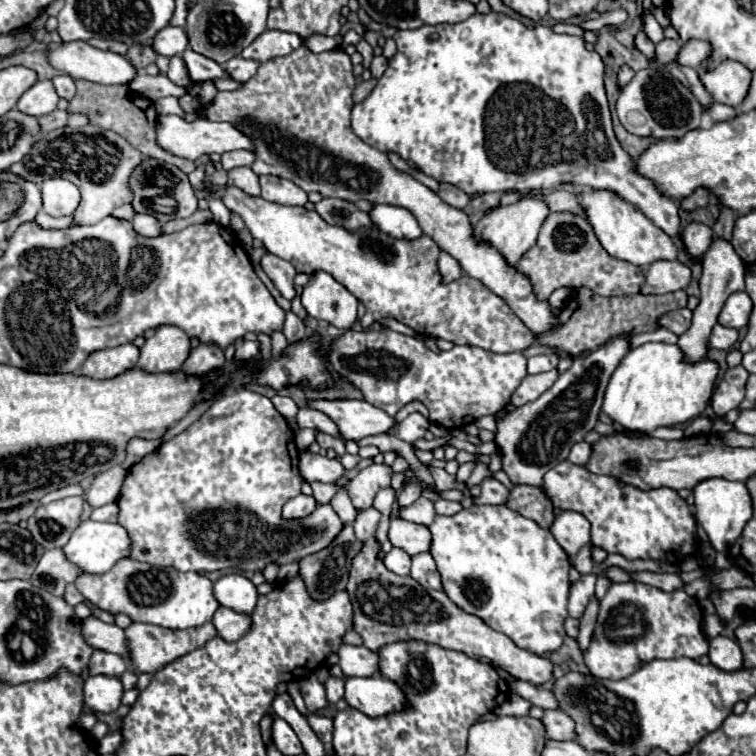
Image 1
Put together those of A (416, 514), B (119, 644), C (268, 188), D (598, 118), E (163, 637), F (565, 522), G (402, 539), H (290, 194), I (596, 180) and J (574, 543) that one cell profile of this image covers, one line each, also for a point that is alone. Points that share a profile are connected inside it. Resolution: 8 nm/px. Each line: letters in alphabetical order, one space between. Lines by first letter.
A
B
C H
D I
E
F J
G

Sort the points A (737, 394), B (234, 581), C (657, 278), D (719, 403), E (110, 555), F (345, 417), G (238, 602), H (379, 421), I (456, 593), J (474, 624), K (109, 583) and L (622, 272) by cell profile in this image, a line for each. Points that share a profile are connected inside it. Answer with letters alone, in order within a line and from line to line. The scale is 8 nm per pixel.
A D
B G
C
E
F H
I
J
K
L

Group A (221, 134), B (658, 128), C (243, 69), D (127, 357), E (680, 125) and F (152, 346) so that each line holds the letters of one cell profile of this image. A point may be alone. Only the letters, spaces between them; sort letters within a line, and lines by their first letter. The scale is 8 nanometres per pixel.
A
B E
C
D
F

